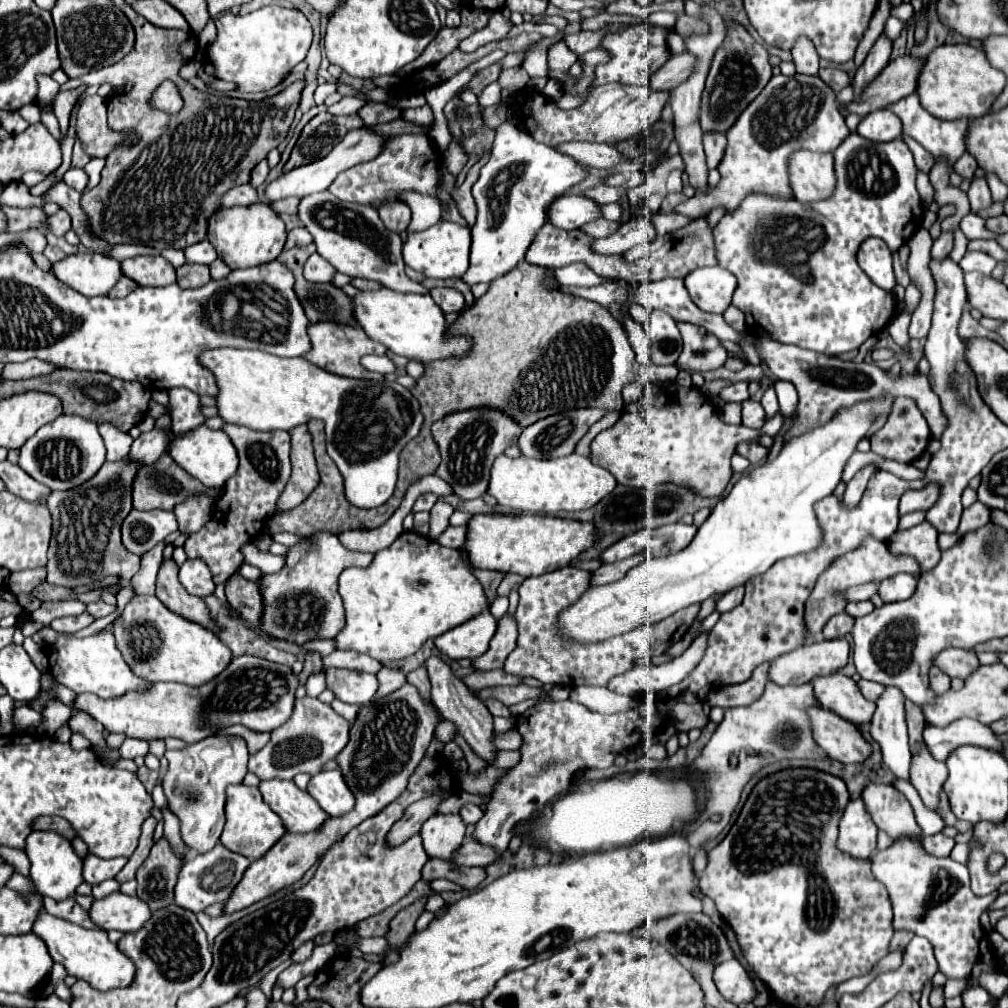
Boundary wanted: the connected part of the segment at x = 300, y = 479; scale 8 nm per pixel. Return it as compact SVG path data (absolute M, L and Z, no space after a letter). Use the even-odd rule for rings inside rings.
M306 425L294 427L290 431L292 437L292 477L278 501L278 511L288 511L300 505L320 483L320 475L316 469L312 435Z

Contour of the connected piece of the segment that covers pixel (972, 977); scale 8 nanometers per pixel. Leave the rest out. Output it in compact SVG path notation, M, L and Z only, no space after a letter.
M898 837L888 849L878 849L870 857L870 865L872 875L888 889L894 907L894 931L912 931L926 937L934 945L938 969L946 979L960 979L966 983L966 989L972 989L980 985L982 973L998 971L1000 961L990 949L988 933L980 925L980 915L996 901L998 891L984 897L974 895L966 865L928 853L914 837Z

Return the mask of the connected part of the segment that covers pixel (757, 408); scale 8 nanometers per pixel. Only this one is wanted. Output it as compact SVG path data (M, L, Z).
M754 399L742 401L742 423L746 427L760 429L766 423L766 411L764 411L764 407L758 401L754 401Z

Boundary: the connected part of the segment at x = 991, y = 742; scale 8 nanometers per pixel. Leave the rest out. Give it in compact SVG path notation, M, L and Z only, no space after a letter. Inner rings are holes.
M958 719L946 727L928 725L924 729L924 745L936 761L946 761L946 755L962 743L974 743L980 747L1000 749L1000 741L990 731L990 727L974 719Z

